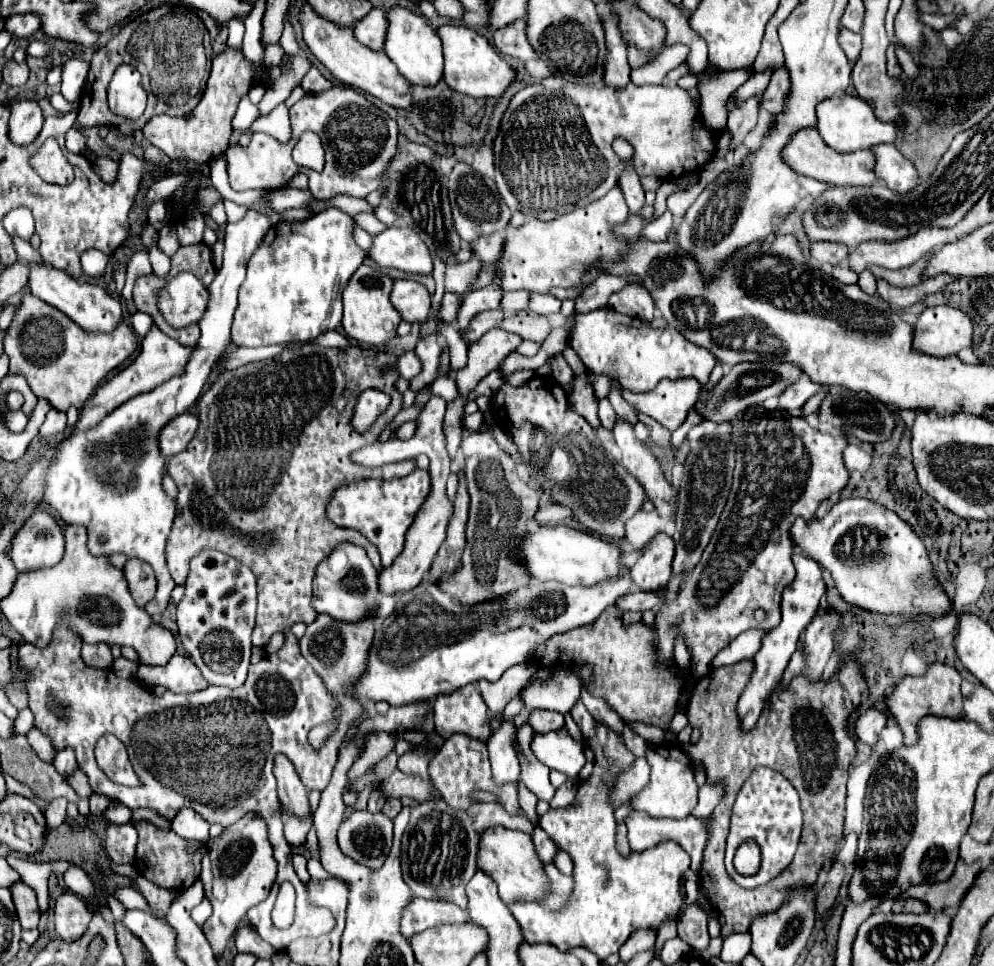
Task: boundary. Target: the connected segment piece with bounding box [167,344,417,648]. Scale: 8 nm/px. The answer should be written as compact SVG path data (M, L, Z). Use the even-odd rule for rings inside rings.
M309 344L301 350L281 352L275 358L263 362L251 362L241 368L223 372L215 384L199 398L209 408L209 428L207 446L201 458L187 456L183 464L183 454L169 460L167 472L179 488L177 496L177 516L167 542L167 566L175 584L183 586L189 574L189 562L197 552L205 548L217 548L235 560L241 560L257 576L257 624L253 628L253 644L265 646L271 634L291 628L295 622L313 624L319 616L311 606L311 580L317 564L337 548L337 544L357 544L365 548L375 570L381 570L381 560L377 548L357 530L337 528L325 518L327 500L339 484L347 484L359 478L389 480L411 474L417 466L413 460L385 464L368 468L351 462L351 454L367 444L375 444L377 436L389 428L391 420L403 408L403 394L395 388L399 380L397 356L389 352L379 352L373 348L325 348L319 344ZM377 388L391 396L391 406L365 434L357 434L349 420L357 396L367 390Z

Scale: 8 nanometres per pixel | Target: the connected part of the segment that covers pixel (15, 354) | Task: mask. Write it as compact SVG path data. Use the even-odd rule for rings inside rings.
M25 292L13 324L5 332L3 348L9 356L9 374L23 374L37 398L45 398L55 410L65 412L71 406L81 408L97 384L137 352L137 336L125 320L109 334L81 332L63 312Z

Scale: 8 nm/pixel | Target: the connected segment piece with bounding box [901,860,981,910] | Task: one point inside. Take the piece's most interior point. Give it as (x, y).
(945, 895)

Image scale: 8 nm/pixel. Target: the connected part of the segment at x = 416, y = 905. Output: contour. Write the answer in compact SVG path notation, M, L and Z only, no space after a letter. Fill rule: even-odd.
M413 898L409 908L405 908L405 912L401 914L401 934L405 936L405 940L411 940L413 934L419 934L427 928L441 924L463 924L469 920L469 914L457 904Z

